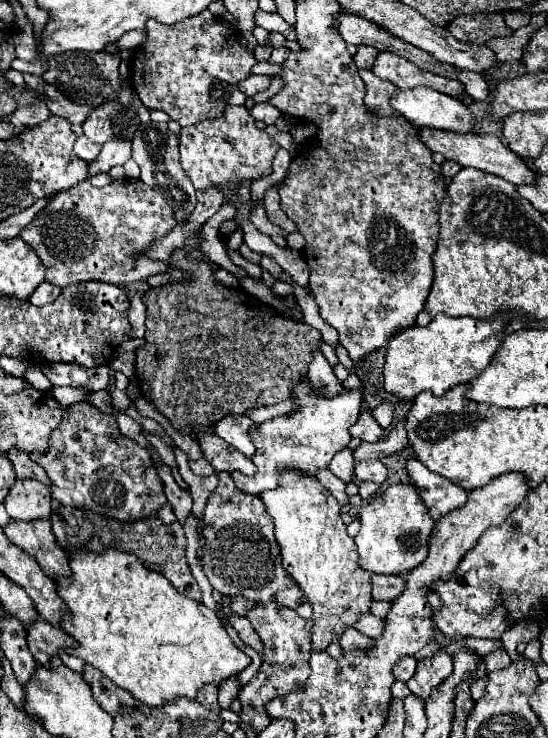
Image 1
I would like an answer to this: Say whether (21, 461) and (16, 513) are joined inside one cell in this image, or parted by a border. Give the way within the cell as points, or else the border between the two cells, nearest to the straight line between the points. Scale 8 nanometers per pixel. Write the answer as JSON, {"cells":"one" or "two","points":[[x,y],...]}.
{"cells":"two","points":[[17,478],[23,479],[26,477],[33,477],[34,479],[41,481],[42,483],[44,483],[44,485],[47,485],[50,488]]}

